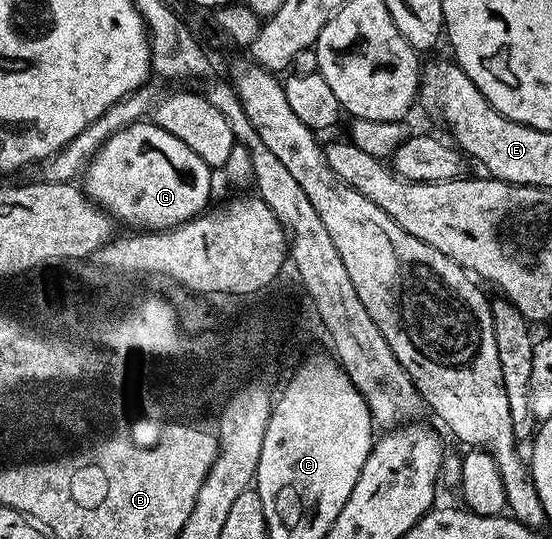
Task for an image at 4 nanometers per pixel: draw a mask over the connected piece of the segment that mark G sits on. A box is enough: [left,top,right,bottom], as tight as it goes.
[83,120,213,232]

